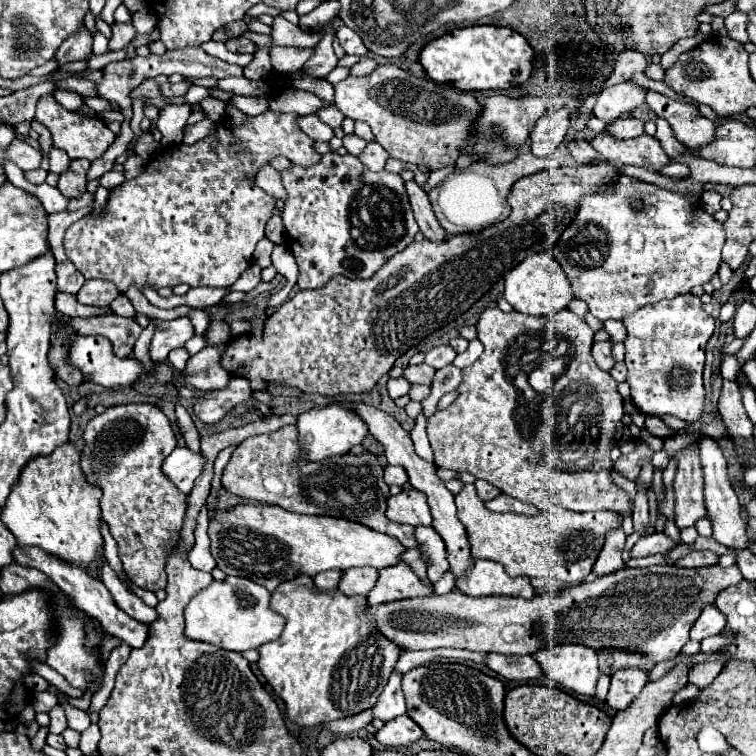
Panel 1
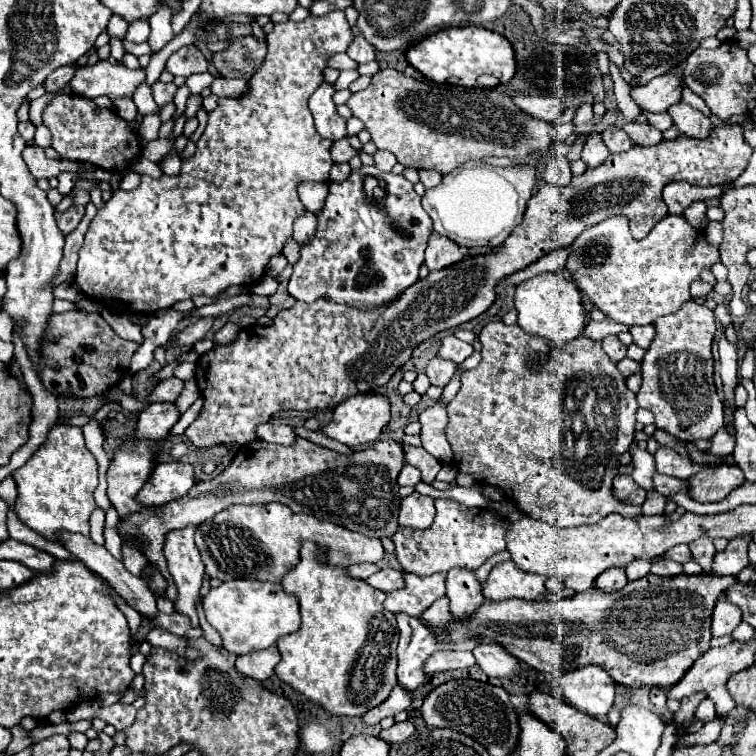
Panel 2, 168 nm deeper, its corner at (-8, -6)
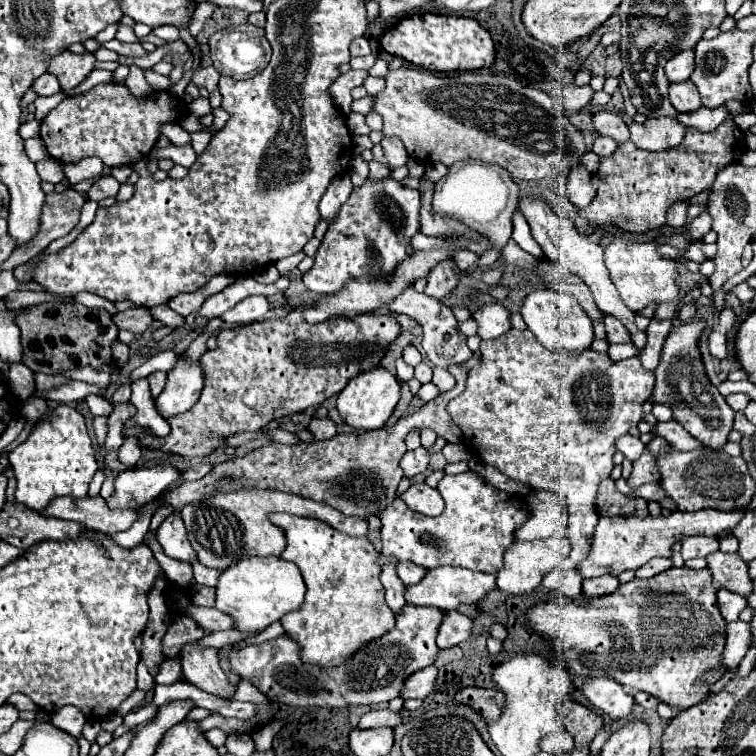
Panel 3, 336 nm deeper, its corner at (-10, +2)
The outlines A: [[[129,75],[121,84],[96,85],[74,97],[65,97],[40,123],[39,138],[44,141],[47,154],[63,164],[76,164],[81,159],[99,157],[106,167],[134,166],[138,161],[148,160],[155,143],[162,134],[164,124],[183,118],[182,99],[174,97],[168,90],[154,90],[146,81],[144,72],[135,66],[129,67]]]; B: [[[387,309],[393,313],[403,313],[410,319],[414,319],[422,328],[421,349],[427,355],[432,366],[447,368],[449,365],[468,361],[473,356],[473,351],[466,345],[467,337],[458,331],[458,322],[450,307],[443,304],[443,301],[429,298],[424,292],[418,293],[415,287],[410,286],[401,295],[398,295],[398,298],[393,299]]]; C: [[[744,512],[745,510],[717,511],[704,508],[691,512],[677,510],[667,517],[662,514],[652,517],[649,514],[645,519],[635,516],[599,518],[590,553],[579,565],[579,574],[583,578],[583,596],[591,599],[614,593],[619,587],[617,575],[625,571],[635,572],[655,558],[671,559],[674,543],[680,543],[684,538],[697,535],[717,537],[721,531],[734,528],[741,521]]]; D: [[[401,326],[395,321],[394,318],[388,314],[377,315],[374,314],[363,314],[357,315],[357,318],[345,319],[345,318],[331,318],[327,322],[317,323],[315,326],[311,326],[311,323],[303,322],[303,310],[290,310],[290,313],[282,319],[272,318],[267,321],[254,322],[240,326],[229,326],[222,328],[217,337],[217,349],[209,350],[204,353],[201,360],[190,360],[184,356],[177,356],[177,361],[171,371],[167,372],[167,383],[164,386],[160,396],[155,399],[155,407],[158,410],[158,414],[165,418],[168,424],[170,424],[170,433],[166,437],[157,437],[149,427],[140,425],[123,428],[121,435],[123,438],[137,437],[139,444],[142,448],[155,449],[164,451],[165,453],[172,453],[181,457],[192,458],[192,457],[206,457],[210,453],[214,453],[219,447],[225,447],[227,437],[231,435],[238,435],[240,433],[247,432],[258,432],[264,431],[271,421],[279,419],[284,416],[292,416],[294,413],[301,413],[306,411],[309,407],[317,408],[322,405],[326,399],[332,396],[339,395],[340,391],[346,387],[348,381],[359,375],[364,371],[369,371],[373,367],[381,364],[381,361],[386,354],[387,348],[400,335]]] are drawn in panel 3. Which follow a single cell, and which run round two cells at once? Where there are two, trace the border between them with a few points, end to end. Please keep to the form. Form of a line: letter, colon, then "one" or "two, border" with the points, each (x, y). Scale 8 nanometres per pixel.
A: two, border (121, 83), (133, 94), (139, 96), (150, 94), (155, 90)
B: one
C: two, border (616, 576), (602, 574), (597, 577), (583, 578)
D: two, border (201, 360), (204, 375), (203, 386), (197, 400), (188, 410), (165, 418)

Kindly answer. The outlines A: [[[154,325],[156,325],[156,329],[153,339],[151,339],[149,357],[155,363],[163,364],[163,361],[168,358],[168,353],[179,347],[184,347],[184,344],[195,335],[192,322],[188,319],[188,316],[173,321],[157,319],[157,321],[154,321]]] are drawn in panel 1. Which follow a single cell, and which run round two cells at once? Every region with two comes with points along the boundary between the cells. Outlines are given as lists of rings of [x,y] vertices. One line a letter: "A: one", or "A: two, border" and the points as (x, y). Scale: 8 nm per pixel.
A: one

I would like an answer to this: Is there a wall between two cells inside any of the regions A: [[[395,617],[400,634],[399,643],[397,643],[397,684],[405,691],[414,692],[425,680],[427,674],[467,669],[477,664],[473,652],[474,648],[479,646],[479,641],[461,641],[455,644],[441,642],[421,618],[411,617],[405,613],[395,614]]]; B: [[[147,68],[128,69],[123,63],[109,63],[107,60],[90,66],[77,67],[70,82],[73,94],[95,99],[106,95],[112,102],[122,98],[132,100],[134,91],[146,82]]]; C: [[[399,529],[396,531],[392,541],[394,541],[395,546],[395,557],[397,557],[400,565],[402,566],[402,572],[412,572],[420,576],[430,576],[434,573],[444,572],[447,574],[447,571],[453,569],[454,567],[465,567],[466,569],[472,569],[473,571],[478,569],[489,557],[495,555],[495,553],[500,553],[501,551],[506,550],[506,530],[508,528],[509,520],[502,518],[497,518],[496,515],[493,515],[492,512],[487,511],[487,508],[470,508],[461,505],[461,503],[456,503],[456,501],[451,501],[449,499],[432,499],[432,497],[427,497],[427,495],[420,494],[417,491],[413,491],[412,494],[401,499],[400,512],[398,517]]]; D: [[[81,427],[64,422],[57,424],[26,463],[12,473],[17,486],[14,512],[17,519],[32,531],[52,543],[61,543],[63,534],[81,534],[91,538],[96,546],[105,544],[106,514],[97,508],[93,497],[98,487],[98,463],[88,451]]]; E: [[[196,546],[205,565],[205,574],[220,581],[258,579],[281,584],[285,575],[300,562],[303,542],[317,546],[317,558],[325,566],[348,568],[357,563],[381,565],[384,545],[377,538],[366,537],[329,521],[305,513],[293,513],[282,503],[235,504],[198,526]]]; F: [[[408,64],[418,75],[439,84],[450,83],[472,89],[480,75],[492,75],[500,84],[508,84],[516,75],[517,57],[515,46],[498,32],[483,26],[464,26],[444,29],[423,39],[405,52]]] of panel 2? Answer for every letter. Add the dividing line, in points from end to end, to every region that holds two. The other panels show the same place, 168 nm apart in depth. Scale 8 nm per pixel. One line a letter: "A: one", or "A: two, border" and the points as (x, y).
A: two, border (472, 652), (465, 649), (442, 649), (435, 651), (422, 664), (422, 670), (426, 674)
B: one
C: two, border (435, 499), (435, 515), (432, 522), (426, 528), (399, 527)
D: two, border (96, 507), (88, 520), (90, 537)
E: one
F: one

